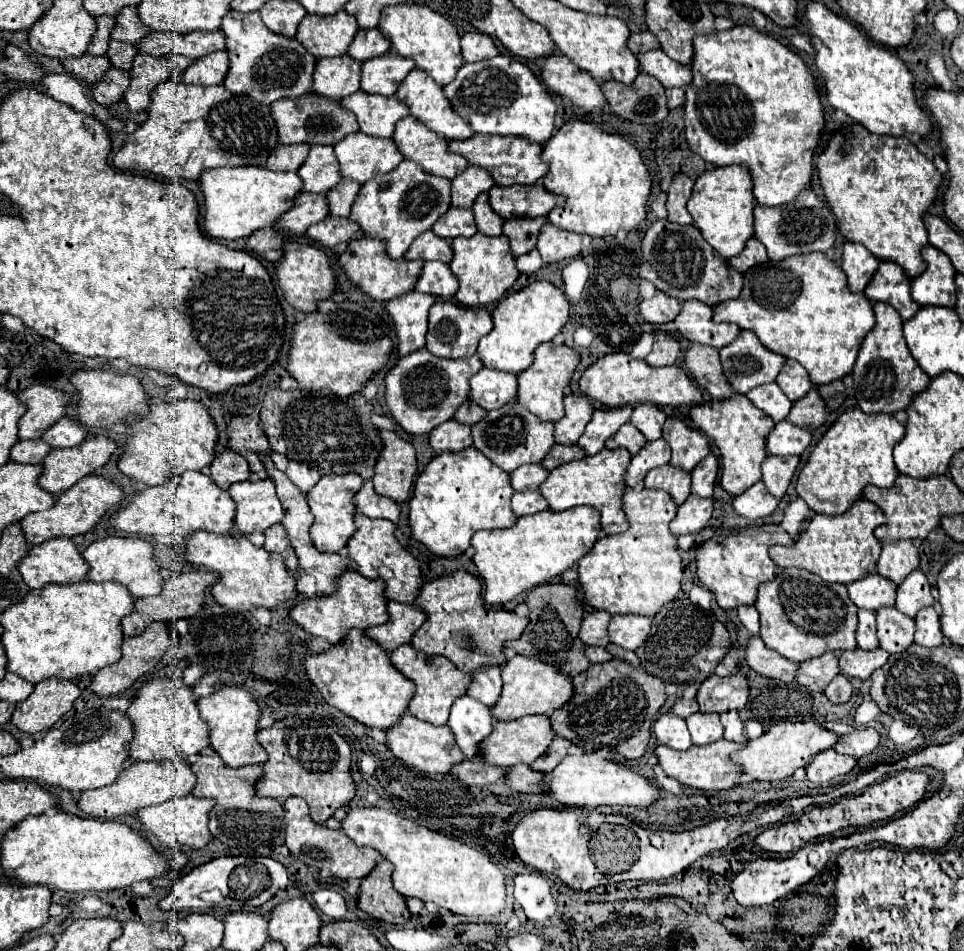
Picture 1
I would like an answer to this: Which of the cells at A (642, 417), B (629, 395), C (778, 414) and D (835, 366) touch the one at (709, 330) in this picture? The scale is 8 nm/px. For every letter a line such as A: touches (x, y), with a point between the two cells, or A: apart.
A: apart
B: apart
C: apart
D: touches (724, 321)

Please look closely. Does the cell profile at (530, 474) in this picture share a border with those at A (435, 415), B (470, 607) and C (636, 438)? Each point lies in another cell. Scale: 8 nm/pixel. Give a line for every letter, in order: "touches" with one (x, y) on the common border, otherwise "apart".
A: apart
B: apart
C: apart

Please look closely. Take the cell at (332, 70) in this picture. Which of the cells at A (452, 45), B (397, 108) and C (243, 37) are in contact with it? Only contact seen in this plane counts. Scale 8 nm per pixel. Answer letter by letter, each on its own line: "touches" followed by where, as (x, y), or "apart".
A: apart
B: touches (350, 94)
C: touches (313, 74)

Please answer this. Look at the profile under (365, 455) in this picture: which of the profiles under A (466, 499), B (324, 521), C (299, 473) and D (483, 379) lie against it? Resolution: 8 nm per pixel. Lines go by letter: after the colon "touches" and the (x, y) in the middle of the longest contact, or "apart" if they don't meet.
A: apart
B: touches (345, 473)
C: touches (306, 465)
D: apart

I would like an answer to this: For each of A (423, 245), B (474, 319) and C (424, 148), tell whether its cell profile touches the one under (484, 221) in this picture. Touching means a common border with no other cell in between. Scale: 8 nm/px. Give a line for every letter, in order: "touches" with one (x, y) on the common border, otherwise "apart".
A: apart
B: apart
C: apart

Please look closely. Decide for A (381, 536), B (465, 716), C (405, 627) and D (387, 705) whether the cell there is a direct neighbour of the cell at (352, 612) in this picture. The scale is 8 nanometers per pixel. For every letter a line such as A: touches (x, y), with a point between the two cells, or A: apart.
A: touches (376, 578)
B: apart
C: touches (382, 623)
D: touches (347, 635)

